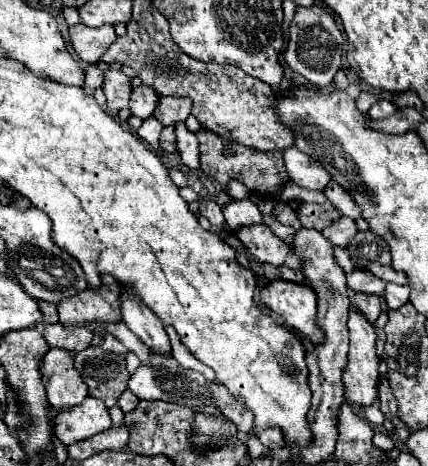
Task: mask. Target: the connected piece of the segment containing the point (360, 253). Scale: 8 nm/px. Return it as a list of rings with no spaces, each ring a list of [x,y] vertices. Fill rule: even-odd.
[[[358,232],[358,236],[348,244],[348,252],[356,268],[370,270],[384,282],[406,284],[404,274],[396,274],[396,270],[392,270],[388,246],[384,246],[384,240],[376,238],[372,232]]]

